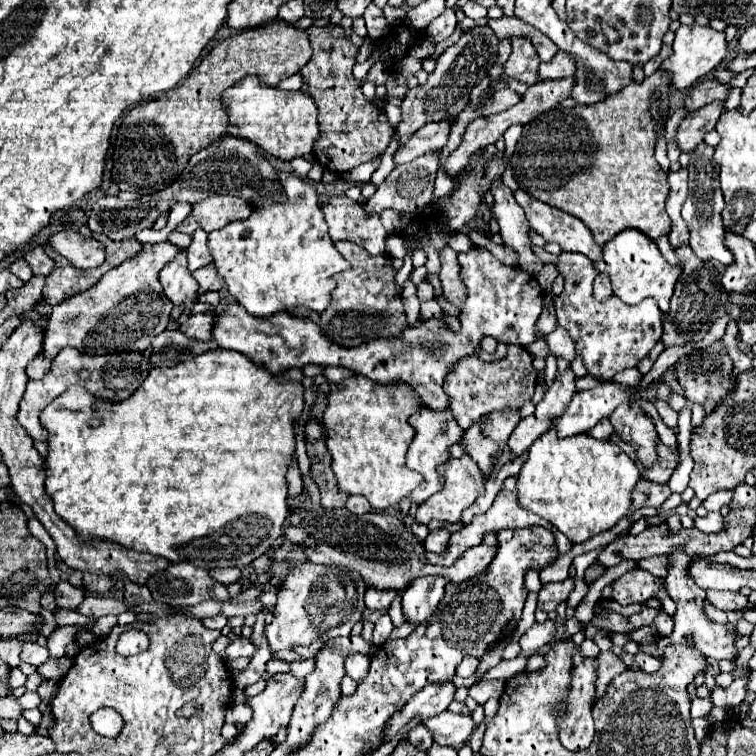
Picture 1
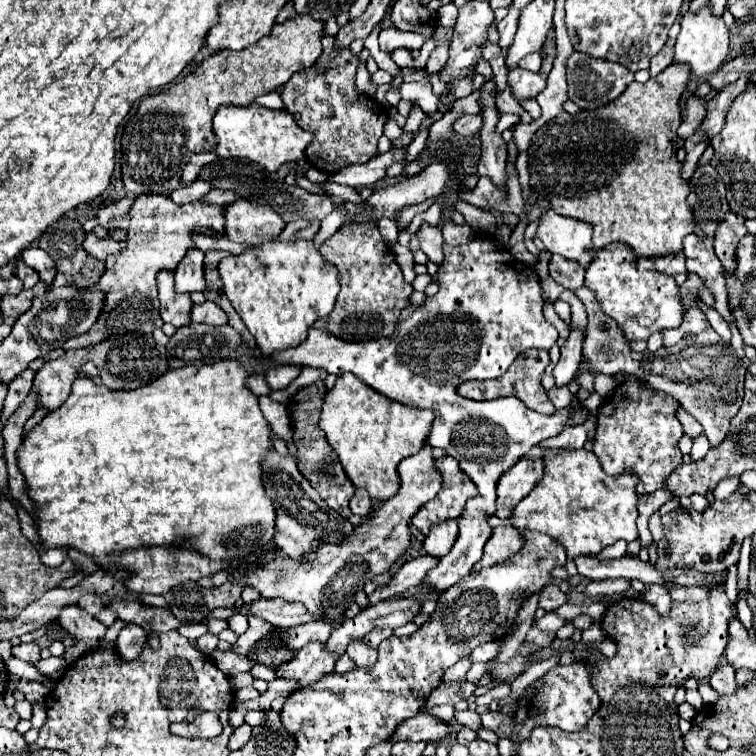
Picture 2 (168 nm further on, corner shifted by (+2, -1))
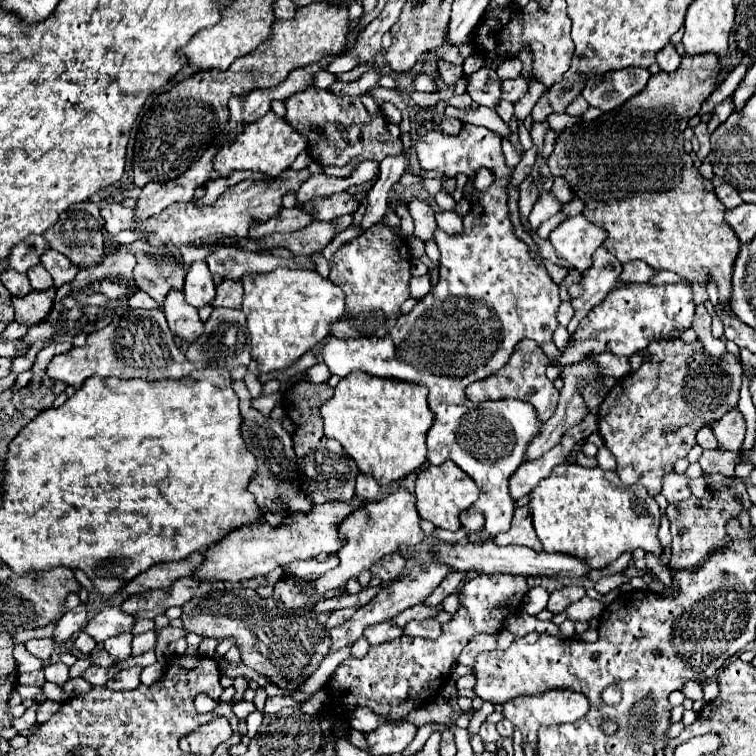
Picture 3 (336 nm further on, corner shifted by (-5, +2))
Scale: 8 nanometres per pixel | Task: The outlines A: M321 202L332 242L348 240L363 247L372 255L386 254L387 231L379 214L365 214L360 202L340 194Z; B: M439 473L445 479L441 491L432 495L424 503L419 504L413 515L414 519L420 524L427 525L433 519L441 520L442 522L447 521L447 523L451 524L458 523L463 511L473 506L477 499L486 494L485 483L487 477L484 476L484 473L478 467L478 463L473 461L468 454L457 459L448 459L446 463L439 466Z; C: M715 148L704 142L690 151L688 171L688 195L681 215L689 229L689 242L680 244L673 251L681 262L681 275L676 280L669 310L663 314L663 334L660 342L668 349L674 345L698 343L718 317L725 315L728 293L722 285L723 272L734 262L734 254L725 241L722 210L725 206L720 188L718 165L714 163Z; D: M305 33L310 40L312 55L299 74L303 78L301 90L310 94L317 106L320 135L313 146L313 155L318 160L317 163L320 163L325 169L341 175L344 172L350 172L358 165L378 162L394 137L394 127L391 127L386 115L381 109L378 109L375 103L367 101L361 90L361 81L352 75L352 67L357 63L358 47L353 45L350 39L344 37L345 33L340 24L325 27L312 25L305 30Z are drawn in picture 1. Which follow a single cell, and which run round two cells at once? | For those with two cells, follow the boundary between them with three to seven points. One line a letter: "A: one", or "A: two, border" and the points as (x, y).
A: one
B: one
C: two, border (689, 242), (693, 252), (702, 261), (718, 261), (724, 268)
D: one

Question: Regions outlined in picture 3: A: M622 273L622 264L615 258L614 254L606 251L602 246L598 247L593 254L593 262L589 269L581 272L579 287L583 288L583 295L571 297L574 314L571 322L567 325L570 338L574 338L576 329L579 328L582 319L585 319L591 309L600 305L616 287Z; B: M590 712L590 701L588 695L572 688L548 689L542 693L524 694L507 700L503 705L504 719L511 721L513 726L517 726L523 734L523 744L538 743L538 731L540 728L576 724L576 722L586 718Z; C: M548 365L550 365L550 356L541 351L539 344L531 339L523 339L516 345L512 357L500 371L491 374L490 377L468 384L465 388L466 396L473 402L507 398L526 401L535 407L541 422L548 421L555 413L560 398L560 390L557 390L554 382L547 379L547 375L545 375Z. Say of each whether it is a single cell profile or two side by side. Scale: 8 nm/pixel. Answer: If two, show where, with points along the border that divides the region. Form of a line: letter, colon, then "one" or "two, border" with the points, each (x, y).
A: one
B: one
C: one

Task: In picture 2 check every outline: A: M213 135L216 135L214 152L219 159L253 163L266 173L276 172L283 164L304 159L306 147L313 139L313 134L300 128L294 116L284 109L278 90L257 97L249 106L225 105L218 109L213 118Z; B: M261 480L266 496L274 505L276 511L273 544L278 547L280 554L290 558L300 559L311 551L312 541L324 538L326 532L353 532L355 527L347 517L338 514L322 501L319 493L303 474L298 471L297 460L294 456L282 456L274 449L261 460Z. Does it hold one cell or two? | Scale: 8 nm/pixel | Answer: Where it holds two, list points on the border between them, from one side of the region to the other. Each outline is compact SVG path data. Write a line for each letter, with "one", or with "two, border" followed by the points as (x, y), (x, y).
A: two, border (253, 102), (270, 109), (283, 109)
B: one

